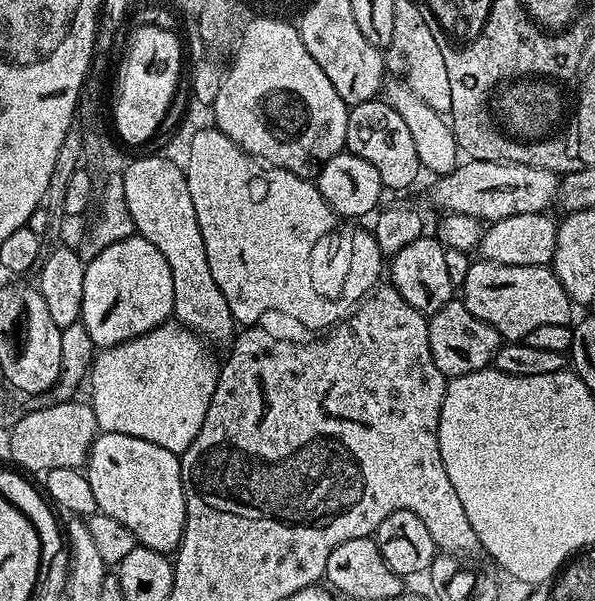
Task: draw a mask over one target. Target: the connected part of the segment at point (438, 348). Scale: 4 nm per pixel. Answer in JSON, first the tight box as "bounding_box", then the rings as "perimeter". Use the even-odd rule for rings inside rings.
{"bounding_box":[428,300,502,380],"perimeter":[[[463,300],[447,302],[438,312],[434,312],[428,318],[428,339],[430,340],[430,356],[434,356],[434,364],[438,364],[438,372],[442,372],[445,379],[451,380],[458,376],[466,376],[470,372],[487,370],[493,365],[496,353],[500,351],[502,339],[500,334],[486,320],[478,320],[470,308],[466,308]]]}

